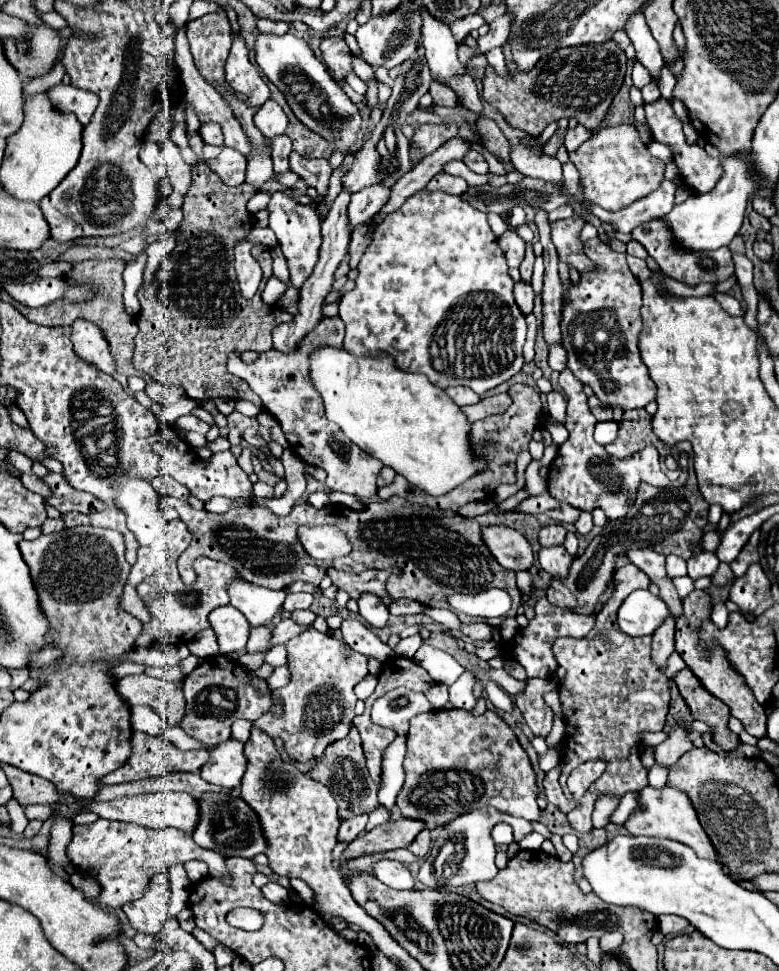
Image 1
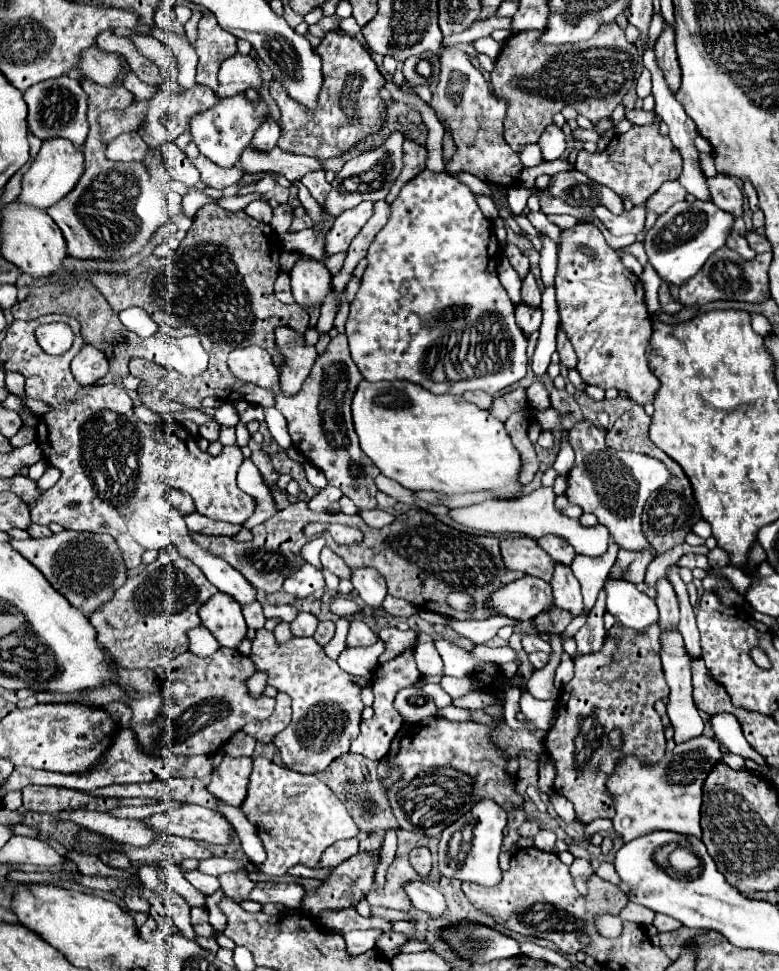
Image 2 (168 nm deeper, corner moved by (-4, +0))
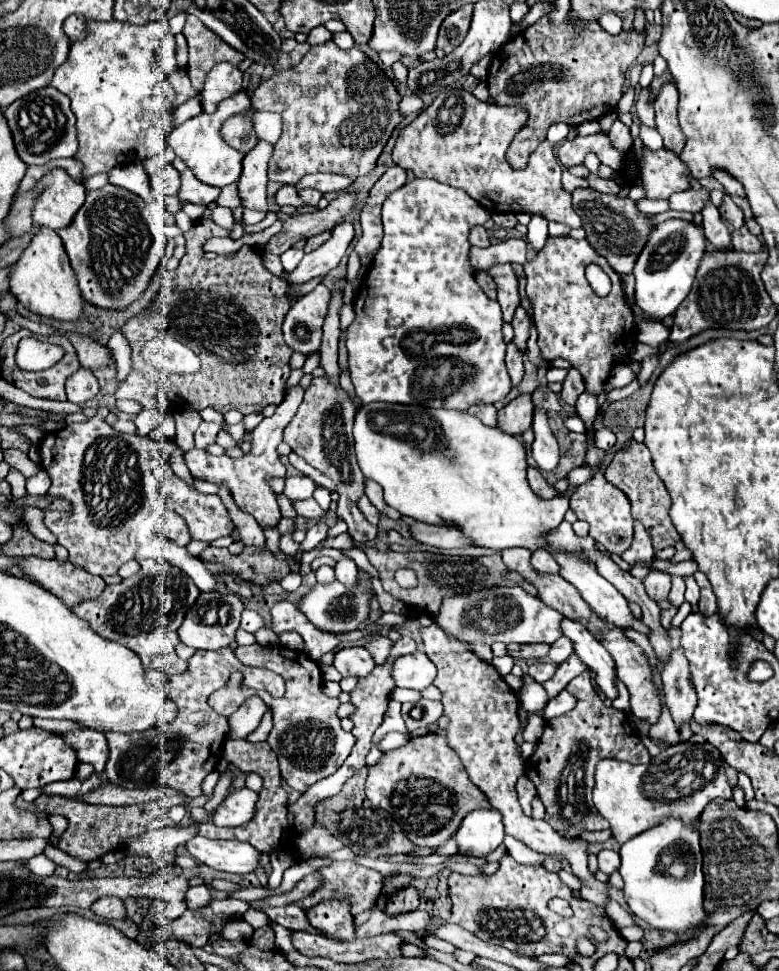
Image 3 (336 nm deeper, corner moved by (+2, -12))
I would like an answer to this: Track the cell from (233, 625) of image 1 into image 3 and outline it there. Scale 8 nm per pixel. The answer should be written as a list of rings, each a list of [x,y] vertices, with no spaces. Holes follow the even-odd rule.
[[[201,592],[193,608],[189,608],[183,624],[179,626],[179,640],[195,650],[219,650],[235,640],[241,622],[243,600],[233,592]]]

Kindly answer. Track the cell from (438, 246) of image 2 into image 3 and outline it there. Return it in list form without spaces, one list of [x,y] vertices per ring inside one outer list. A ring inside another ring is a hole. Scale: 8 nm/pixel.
[[[415,178],[413,182],[405,184],[397,192],[393,192],[385,202],[383,202],[383,226],[385,226],[385,236],[381,242],[379,252],[375,254],[371,268],[367,272],[365,286],[361,286],[361,308],[355,306],[355,320],[347,330],[347,352],[349,352],[349,372],[351,372],[351,382],[355,386],[357,396],[361,398],[363,404],[371,402],[389,402],[389,404],[417,404],[417,406],[427,406],[427,408],[455,408],[455,410],[467,410],[471,404],[487,402],[493,404],[497,400],[503,400],[509,390],[511,390],[511,380],[505,368],[505,342],[501,334],[501,308],[497,300],[491,300],[473,280],[473,268],[467,260],[469,256],[469,230],[477,224],[485,224],[485,220],[491,214],[483,210],[471,196],[467,196],[459,188],[451,188],[447,184],[441,184],[437,180],[429,178]]]

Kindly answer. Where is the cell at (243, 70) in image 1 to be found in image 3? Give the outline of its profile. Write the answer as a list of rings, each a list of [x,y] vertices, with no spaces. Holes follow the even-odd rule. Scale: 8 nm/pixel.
[[[227,62],[217,64],[207,74],[203,92],[199,92],[203,112],[207,112],[207,114],[215,112],[215,108],[219,106],[221,100],[225,100],[241,90],[241,82],[243,82],[243,74],[237,66],[227,64]]]

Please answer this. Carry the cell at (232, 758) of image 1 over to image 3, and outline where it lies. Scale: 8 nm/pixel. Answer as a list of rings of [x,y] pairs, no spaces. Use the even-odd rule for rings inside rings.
[[[249,788],[237,790],[237,792],[229,794],[219,804],[219,808],[215,810],[211,822],[215,826],[227,826],[227,828],[235,828],[235,826],[247,824],[255,816],[257,800],[259,800],[257,792],[251,792]]]

